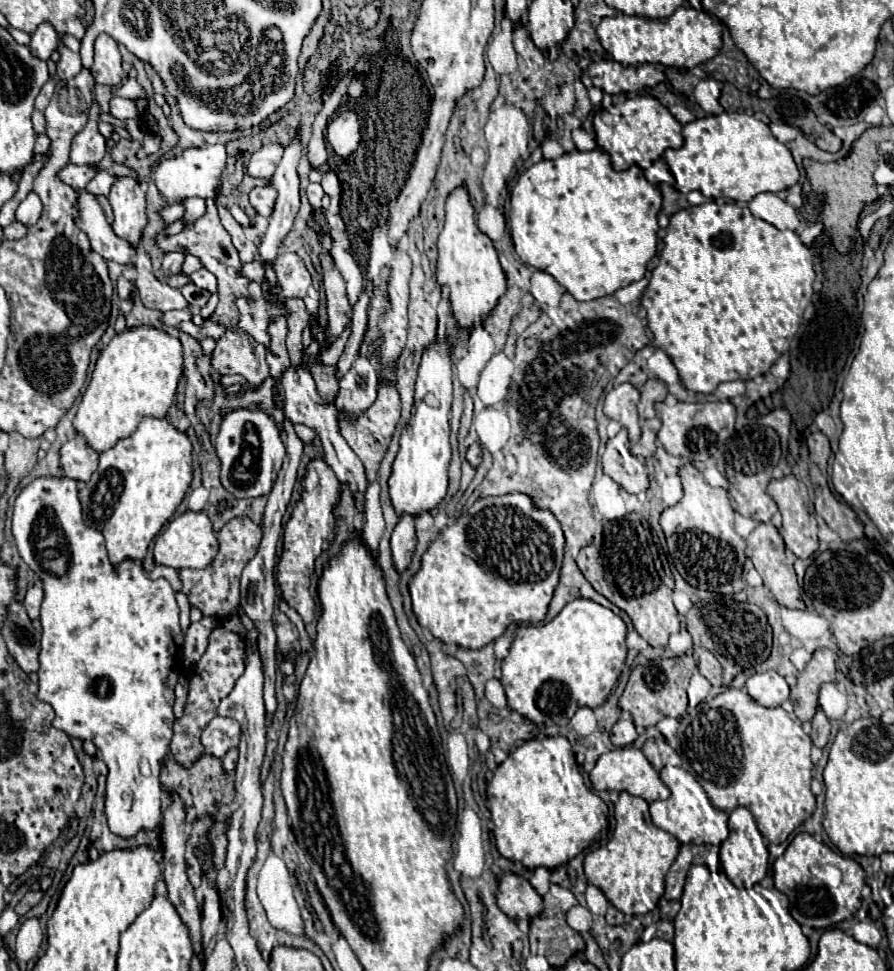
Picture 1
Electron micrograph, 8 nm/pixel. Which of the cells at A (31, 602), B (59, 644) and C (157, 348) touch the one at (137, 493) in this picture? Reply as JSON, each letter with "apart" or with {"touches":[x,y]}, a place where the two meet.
{"A":"apart","B":{"touches":[101,533]},"C":{"touches":[132,433]}}

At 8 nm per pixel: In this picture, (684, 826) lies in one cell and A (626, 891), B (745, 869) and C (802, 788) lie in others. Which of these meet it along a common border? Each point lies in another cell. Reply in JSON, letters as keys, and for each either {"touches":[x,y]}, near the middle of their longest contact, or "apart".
{"A":{"touches":[661,828]},"B":{"touches":[728,830]},"C":{"touches":[704,790]}}

